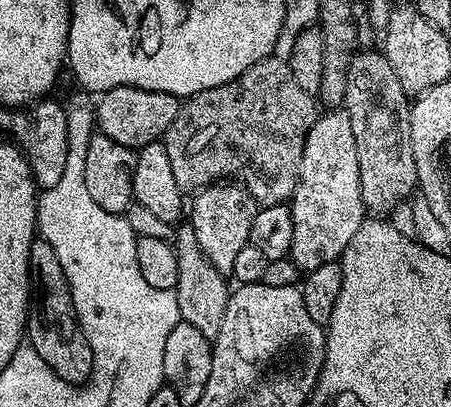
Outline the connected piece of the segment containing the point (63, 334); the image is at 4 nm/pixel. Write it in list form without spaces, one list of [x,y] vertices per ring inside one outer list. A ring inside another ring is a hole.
[[[39,236],[32,239],[28,280],[30,297],[26,327],[27,345],[32,346],[34,352],[38,352],[38,356],[42,356],[42,360],[46,360],[48,367],[62,380],[77,384],[87,382],[92,375],[92,350],[76,315],[66,272],[62,272],[62,264],[58,264],[58,255],[54,253],[54,248],[50,248],[50,244],[46,244],[46,240]]]

